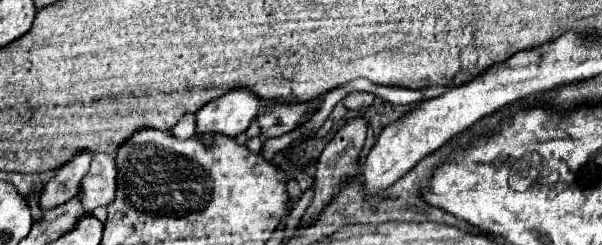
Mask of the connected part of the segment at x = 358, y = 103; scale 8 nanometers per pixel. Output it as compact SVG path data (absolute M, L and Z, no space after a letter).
M353 91L343 99L343 105L351 111L361 111L373 103L375 95L373 93L363 93L363 91Z

